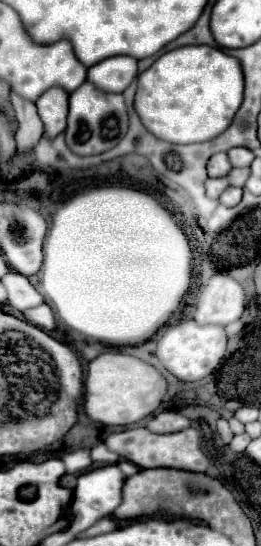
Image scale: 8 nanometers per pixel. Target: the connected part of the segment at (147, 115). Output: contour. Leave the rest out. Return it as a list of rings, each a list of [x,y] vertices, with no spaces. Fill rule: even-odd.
[[[182,46],[160,56],[138,78],[136,112],[154,136],[172,144],[206,142],[222,134],[244,98],[240,60],[214,46]]]

